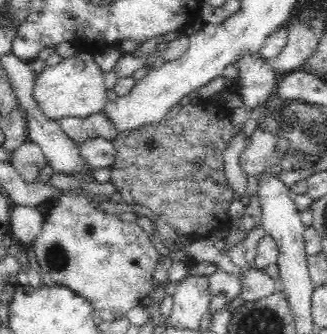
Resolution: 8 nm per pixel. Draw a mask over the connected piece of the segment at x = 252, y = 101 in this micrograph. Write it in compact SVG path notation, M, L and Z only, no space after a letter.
M258 53L247 54L238 62L239 91L243 104L251 110L257 108L261 102L273 96L275 80L278 75L271 68L271 63L263 59Z

